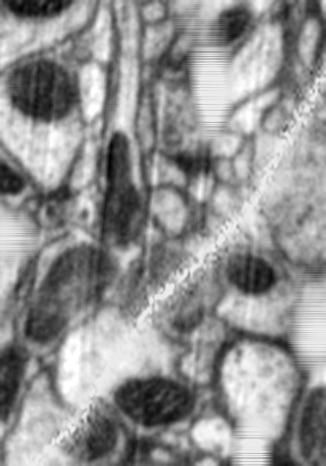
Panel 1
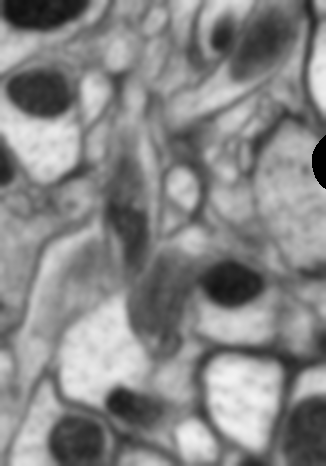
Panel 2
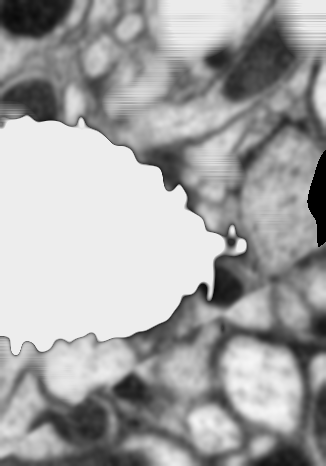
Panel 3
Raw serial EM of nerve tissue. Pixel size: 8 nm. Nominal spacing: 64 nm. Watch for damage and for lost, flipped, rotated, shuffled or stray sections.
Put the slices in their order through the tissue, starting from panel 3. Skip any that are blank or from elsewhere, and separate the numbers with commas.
3, 2, 1

